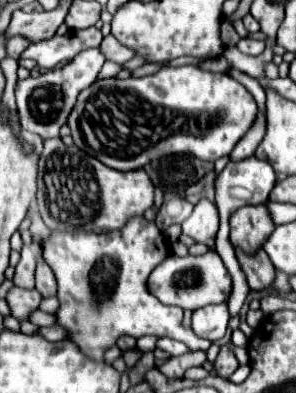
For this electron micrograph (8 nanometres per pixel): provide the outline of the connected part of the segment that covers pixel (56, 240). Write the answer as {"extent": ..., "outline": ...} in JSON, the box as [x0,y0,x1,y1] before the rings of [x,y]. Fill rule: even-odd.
{"extent":[43,216,212,360],"outline":[[[135,216],[127,222],[127,226],[123,226],[117,232],[101,232],[101,234],[91,234],[91,232],[53,232],[49,242],[43,246],[43,258],[45,262],[51,266],[57,284],[59,284],[59,324],[65,326],[71,336],[69,340],[73,340],[85,356],[93,358],[93,360],[103,360],[103,352],[105,348],[113,346],[117,342],[119,336],[127,334],[133,338],[141,338],[141,336],[149,336],[149,334],[157,334],[157,336],[169,336],[187,344],[187,348],[191,351],[207,351],[212,342],[209,340],[201,340],[199,336],[193,334],[191,328],[183,328],[181,320],[183,320],[183,310],[179,306],[165,306],[161,304],[149,290],[147,290],[147,278],[149,272],[165,260],[165,256],[171,254],[171,246],[167,242],[167,238],[163,238],[163,232],[155,226],[155,222],[145,220],[143,216]]]}

